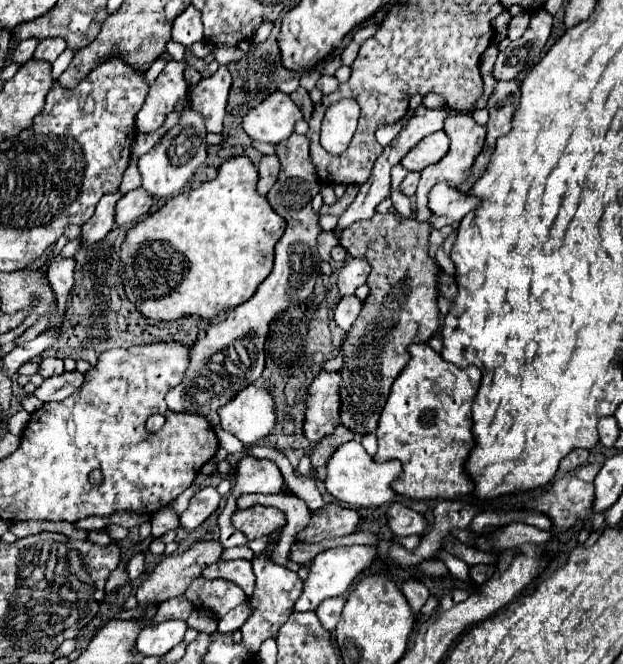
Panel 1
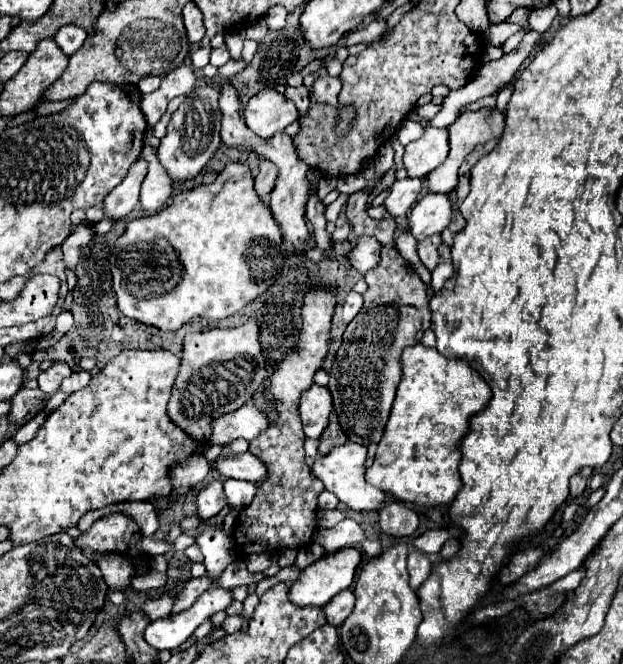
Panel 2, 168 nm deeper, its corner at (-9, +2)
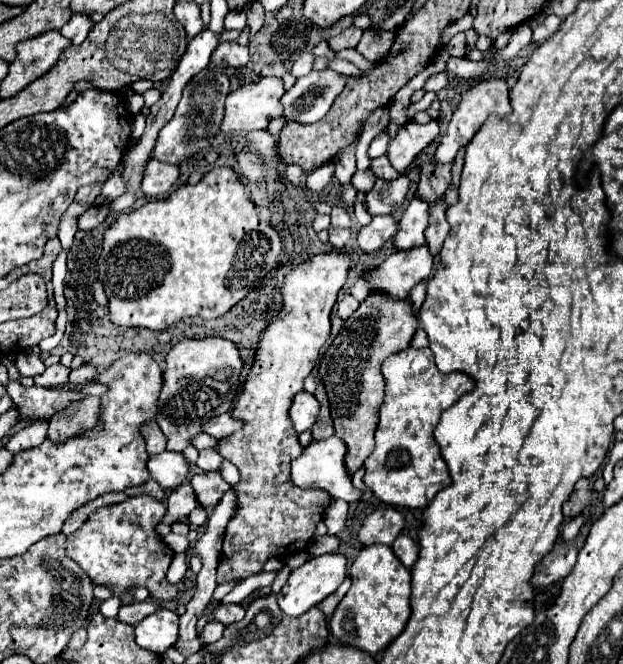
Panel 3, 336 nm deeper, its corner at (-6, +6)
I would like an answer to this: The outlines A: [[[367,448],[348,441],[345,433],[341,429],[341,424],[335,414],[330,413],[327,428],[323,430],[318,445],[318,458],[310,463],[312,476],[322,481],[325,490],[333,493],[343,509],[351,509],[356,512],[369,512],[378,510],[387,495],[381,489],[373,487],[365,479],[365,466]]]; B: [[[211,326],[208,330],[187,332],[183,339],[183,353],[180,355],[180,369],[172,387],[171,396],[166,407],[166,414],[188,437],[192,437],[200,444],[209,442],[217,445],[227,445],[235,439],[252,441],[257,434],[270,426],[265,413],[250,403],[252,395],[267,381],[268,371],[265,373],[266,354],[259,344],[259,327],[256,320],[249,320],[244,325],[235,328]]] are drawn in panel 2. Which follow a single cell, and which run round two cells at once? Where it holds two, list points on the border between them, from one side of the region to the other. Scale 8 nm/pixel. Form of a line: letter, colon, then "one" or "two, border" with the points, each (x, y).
A: two, border (347, 440), (335, 445), (325, 454), (318, 456)
B: two, border (249, 402), (221, 415), (211, 425), (210, 441)

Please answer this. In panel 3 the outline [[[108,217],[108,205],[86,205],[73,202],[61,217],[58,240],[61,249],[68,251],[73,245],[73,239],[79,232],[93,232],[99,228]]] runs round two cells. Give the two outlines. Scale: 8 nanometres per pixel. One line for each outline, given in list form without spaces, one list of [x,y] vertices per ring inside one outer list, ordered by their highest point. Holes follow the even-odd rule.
[[[73,202],[69,205],[68,209],[65,210],[64,215],[61,217],[58,240],[61,244],[61,249],[68,251],[73,245],[73,239],[77,236],[77,224],[82,213],[91,205],[81,204],[80,202]]]
[[[91,205],[85,213],[80,215],[77,232],[93,232],[99,228],[99,225],[102,224],[108,217],[109,206],[108,205]]]

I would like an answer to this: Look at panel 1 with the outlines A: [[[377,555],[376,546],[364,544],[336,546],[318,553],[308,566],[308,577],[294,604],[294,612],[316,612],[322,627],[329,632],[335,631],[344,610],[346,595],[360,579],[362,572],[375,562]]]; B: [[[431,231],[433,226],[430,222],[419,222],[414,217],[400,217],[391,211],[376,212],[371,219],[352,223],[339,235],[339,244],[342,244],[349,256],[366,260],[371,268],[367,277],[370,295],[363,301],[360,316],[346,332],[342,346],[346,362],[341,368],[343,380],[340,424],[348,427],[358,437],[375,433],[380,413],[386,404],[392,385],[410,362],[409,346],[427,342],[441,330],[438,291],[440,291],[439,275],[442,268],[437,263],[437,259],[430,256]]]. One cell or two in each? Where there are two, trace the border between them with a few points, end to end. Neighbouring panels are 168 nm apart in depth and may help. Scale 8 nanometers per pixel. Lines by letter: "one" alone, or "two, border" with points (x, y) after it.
A: two, border (345, 596), (340, 595), (326, 598), (316, 608), (316, 611)
B: one

